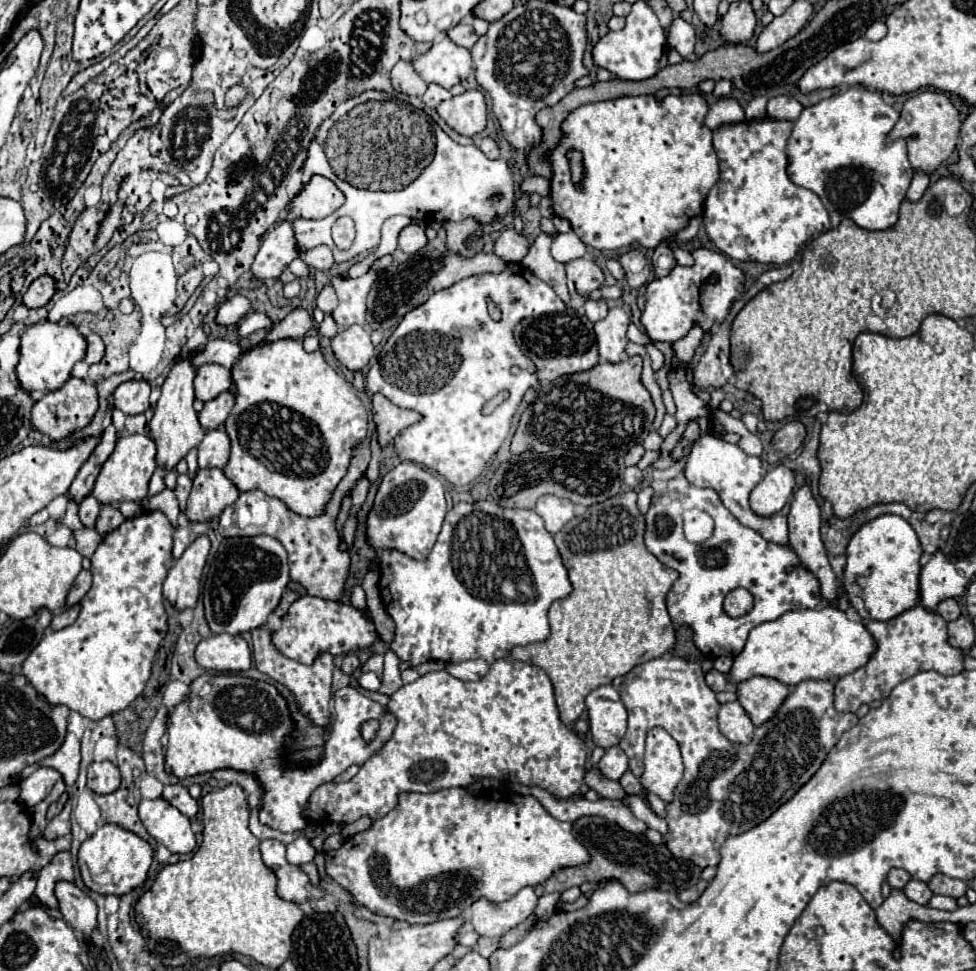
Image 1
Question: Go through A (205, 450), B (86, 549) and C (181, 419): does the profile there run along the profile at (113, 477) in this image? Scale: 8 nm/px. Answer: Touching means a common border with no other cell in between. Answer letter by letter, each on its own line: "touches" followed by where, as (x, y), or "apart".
A: apart
B: apart
C: touches (155, 448)

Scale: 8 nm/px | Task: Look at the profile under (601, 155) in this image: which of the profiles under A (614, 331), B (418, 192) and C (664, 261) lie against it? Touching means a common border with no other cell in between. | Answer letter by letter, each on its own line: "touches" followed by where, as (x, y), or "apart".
A: apart
B: apart
C: touches (661, 242)

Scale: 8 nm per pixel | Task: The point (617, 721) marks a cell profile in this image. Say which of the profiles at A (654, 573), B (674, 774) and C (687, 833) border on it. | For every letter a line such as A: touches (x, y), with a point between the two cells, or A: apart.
A: touches (590, 692)
B: apart
C: touches (625, 708)

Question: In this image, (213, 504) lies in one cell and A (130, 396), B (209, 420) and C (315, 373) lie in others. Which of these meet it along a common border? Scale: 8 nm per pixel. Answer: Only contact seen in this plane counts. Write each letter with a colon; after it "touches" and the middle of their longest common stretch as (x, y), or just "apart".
A: apart
B: apart
C: touches (231, 481)

